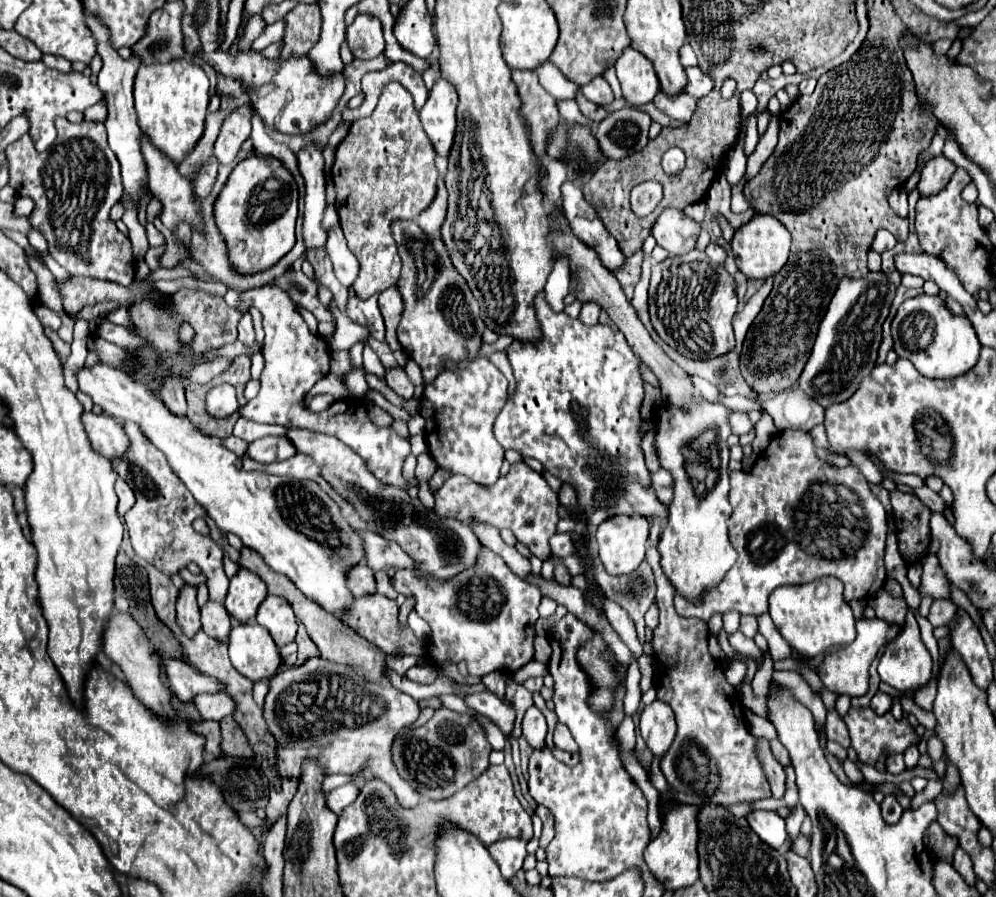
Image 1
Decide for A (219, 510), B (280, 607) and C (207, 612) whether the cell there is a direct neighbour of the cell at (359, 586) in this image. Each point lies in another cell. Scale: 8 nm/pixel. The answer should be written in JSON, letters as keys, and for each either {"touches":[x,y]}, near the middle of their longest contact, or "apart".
{"A":{"touches":[344,577]},"B":"apart","C":"apart"}

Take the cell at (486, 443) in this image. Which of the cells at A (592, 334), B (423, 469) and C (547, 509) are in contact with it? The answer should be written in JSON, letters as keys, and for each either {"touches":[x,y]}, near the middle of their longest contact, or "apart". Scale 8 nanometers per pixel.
{"A":{"touches":[493,425]},"B":{"touches":[433,458]},"C":{"touches":[475,481]}}

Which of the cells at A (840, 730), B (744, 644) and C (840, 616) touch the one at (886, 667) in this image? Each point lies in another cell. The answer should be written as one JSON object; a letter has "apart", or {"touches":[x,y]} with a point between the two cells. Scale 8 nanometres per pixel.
{"A":"apart","B":"apart","C":"apart"}

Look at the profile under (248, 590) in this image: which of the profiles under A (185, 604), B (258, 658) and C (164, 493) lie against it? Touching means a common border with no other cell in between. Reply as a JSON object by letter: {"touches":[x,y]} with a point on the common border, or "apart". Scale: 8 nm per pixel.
{"A":"apart","B":{"touches":[244,622]},"C":{"touches":[227,591]}}

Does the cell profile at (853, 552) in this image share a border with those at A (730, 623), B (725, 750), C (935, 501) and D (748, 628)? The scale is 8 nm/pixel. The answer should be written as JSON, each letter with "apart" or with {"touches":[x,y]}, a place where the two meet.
{"A":{"touches":[733,610]},"B":{"touches":[684,616]},"C":"apart","D":{"touches":[749,614]}}

